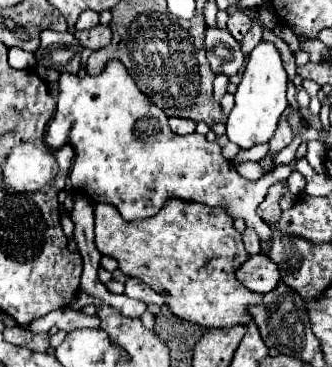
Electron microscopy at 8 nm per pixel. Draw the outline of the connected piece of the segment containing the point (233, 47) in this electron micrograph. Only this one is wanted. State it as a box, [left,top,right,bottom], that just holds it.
[205,27,245,77]

